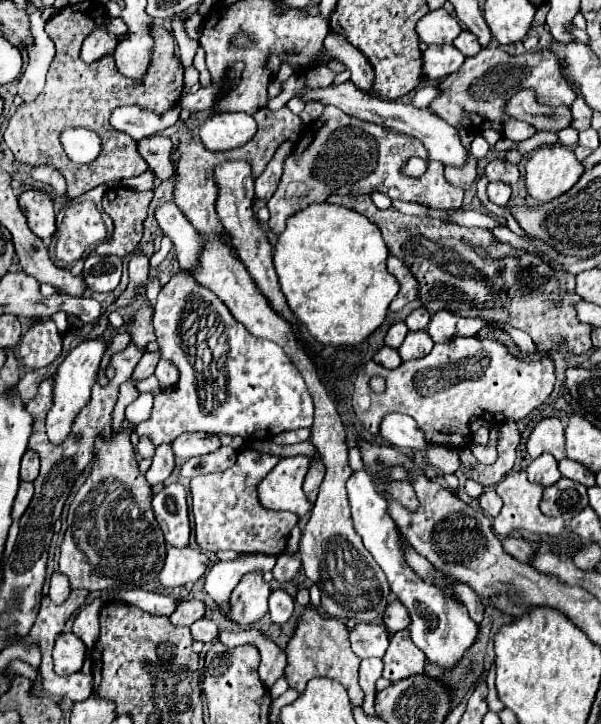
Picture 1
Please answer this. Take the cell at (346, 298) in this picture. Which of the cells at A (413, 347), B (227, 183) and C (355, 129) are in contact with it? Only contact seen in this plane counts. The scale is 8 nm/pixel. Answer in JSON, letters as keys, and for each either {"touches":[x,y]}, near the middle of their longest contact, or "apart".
{"A":"apart","B":{"touches":[280,287]},"C":{"touches":[298,211]}}

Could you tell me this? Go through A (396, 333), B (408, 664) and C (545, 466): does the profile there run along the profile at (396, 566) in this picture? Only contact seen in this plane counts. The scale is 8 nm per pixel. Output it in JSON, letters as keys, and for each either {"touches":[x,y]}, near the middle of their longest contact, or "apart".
{"A":"apart","B":{"touches":[415,644]},"C":"apart"}

